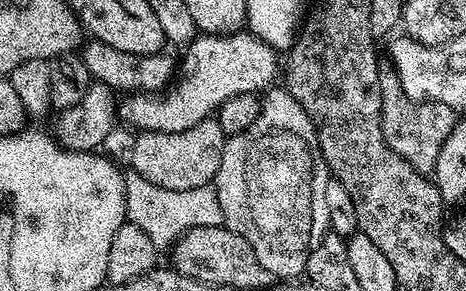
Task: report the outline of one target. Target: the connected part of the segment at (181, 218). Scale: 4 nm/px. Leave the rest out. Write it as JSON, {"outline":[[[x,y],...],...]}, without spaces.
{"outline":[[[134,174],[126,177],[126,219],[150,235],[156,249],[168,247],[181,233],[190,228],[212,228],[222,223],[223,211],[212,185],[194,187],[193,190],[169,191],[152,186]]]}

